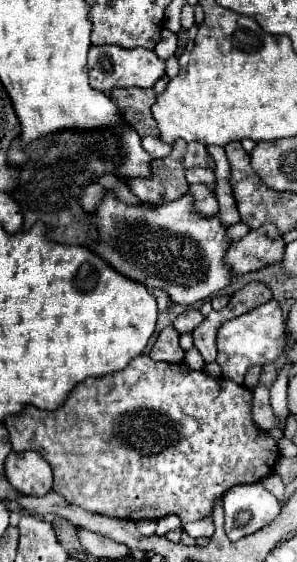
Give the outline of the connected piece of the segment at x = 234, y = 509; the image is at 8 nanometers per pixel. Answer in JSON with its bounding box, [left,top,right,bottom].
[223,483,281,541]

